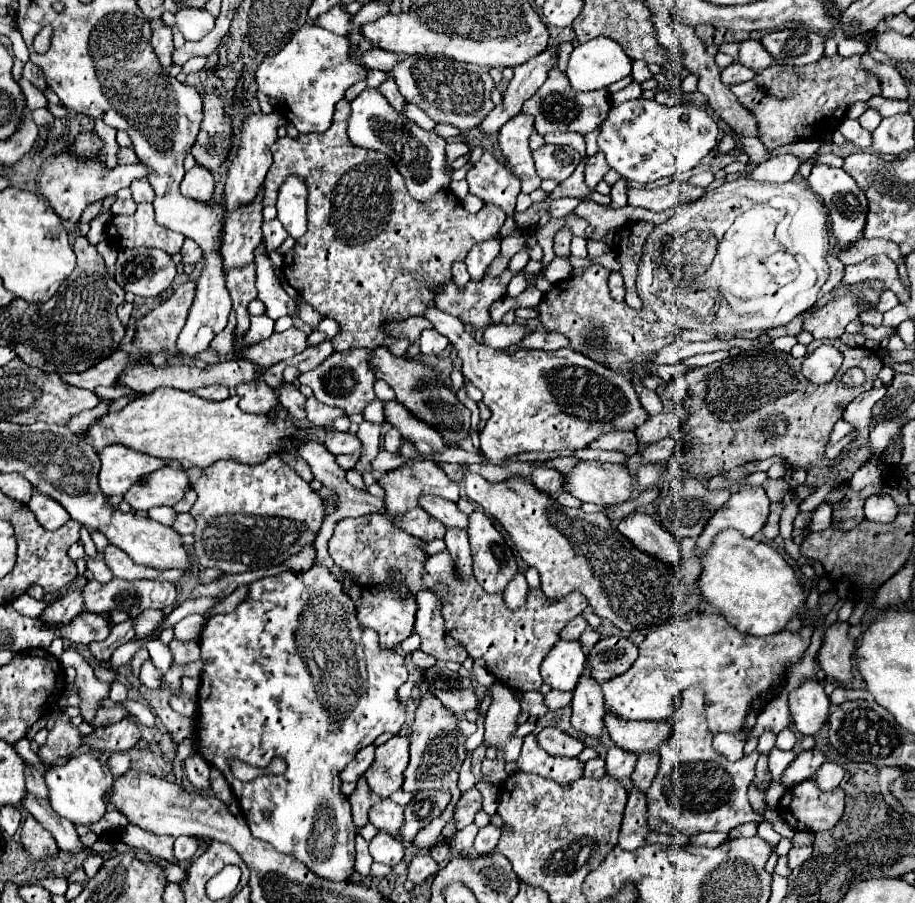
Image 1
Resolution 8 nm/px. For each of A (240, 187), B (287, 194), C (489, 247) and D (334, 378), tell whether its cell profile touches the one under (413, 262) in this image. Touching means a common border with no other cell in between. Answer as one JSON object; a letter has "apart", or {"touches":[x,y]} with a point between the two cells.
{"A":{"touches":[272,160]},"B":{"touches":[306,198]},"C":{"touches":[477,244]},"D":{"touches":[353,347]}}

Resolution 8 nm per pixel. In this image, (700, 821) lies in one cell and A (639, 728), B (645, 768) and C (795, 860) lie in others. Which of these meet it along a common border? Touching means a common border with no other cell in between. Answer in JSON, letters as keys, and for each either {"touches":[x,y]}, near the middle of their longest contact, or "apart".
{"A":{"touches":[668,738]},"B":{"touches":[653,779]},"C":"apart"}

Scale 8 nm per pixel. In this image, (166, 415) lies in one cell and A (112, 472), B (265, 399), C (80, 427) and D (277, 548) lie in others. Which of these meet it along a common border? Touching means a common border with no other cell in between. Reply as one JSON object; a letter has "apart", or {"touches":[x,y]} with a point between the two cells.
{"A":{"touches":[136,451]},"B":{"touches":[250,412]},"C":{"touches":[94,422]},"D":{"touches":[242,462]}}

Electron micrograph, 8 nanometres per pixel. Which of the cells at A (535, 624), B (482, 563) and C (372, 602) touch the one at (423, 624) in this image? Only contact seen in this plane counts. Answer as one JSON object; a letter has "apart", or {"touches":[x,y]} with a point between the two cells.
{"A":{"touches":[442,615]},"B":"apart","C":{"touches":[415,611]}}

